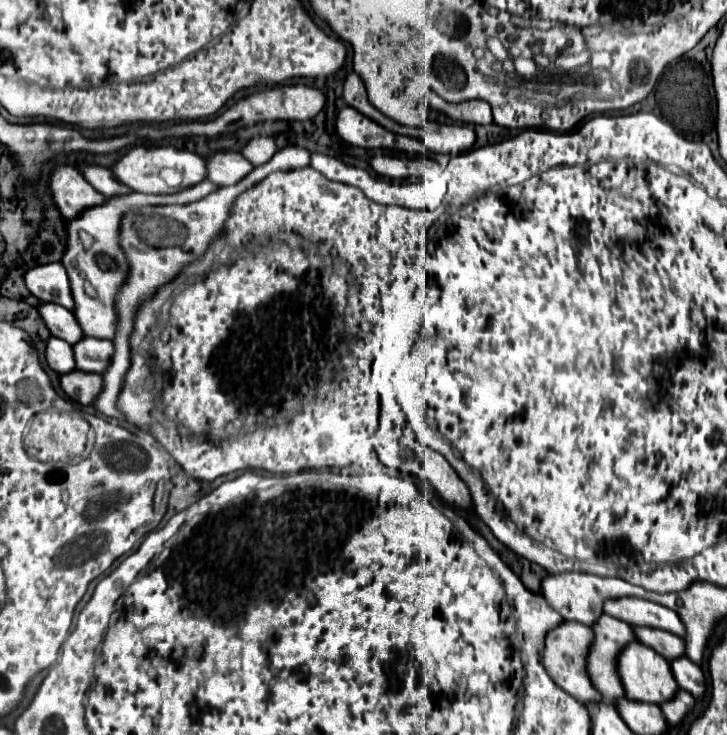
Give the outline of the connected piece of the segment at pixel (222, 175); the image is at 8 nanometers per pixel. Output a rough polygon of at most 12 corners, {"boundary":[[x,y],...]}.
{"boundary":[[239,152],[205,158],[207,178],[227,186],[239,182],[253,164]]}

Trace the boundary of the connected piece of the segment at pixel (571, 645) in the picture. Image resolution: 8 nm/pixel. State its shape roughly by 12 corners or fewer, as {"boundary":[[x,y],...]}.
{"boundary":[[561,622],[545,636],[541,664],[581,704],[601,700],[585,672],[593,632]]}

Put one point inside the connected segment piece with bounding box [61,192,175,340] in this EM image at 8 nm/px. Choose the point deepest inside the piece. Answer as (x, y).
(92, 256)

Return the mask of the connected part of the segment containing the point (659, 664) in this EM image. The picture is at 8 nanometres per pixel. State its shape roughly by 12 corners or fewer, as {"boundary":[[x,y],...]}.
{"boundary":[[641,642],[617,656],[631,700],[661,704],[677,692],[669,662]]}

